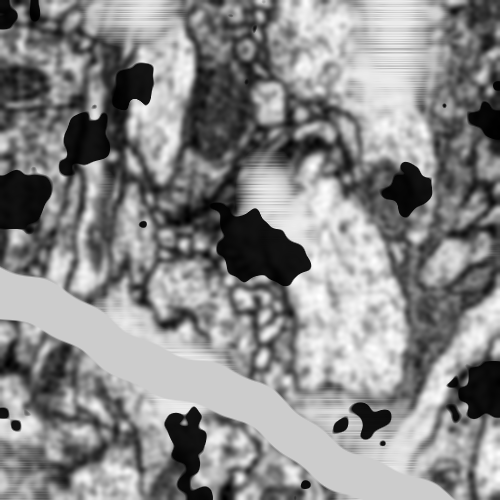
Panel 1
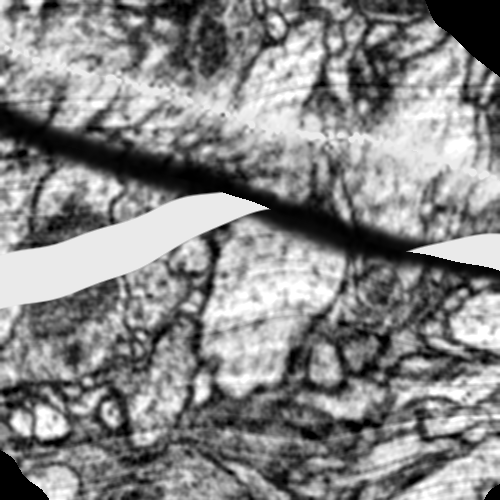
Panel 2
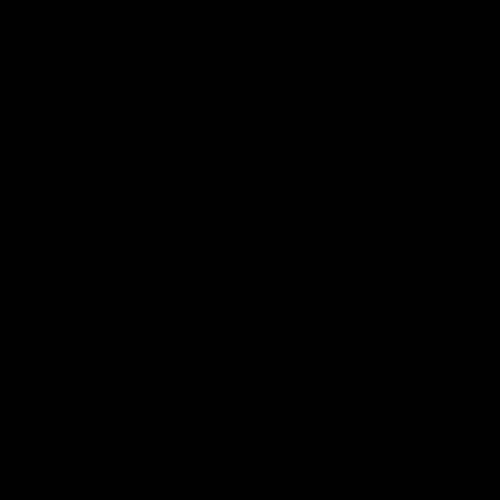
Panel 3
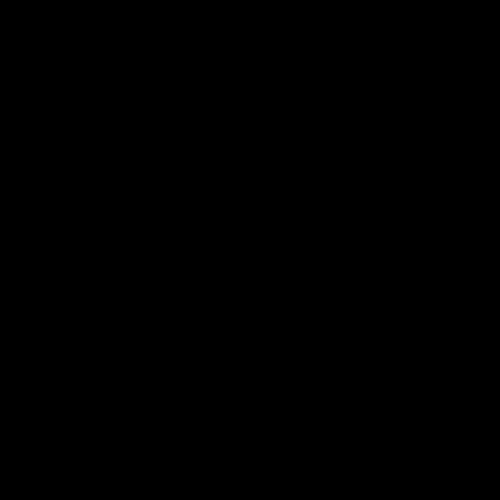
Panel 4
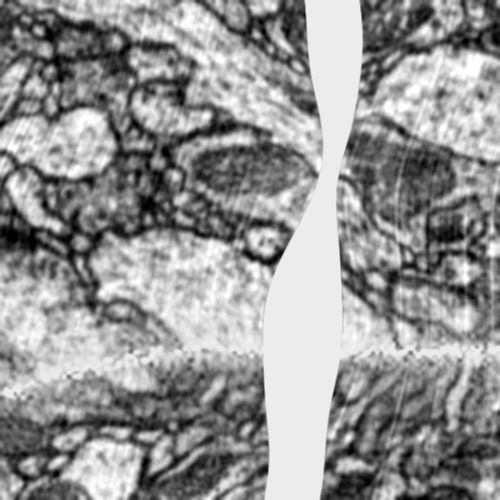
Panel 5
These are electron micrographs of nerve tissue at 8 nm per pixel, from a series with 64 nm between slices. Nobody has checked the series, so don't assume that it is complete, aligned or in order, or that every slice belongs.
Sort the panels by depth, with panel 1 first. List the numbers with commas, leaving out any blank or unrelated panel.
1, 2, 5

